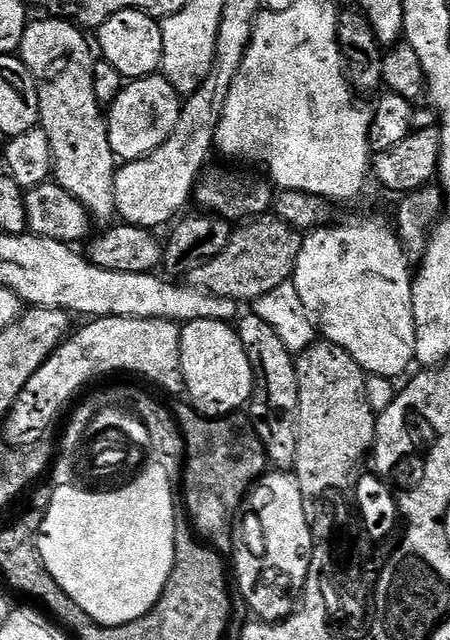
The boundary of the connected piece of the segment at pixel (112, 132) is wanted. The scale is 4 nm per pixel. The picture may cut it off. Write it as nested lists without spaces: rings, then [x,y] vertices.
[[[155,75],[145,79],[134,79],[123,84],[120,95],[108,106],[106,134],[110,149],[119,162],[135,161],[148,157],[172,135],[182,114],[183,98],[168,83],[165,76]]]

